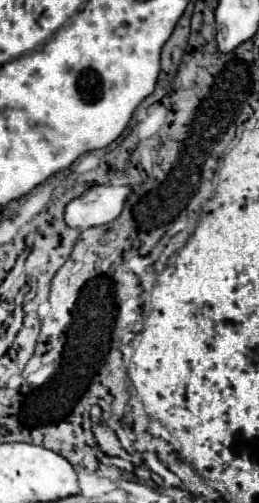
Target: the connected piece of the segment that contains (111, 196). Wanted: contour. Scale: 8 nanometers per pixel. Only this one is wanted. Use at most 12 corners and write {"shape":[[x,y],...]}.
{"shape":[[91,186],[65,208],[71,228],[113,222],[129,186]]}

